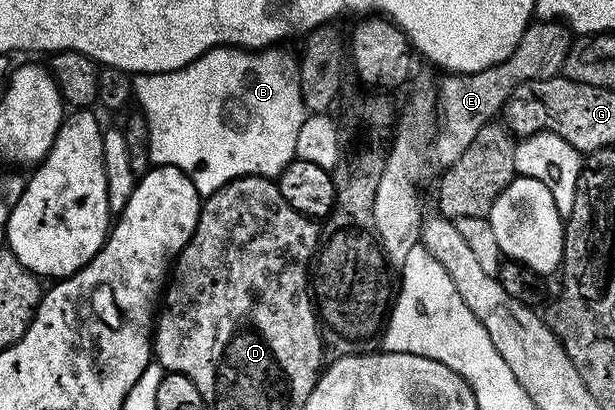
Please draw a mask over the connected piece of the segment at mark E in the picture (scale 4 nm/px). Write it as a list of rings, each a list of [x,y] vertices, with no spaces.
[[[538,19],[527,25],[520,34],[516,47],[503,57],[500,63],[488,67],[484,71],[465,75],[446,75],[442,81],[442,97],[440,93],[440,120],[432,137],[432,157],[442,167],[456,163],[464,151],[468,151],[472,139],[480,127],[491,124],[494,117],[503,112],[506,101],[520,87],[529,81],[543,81],[561,74],[562,64],[570,50],[572,33],[565,24],[554,19]]]

